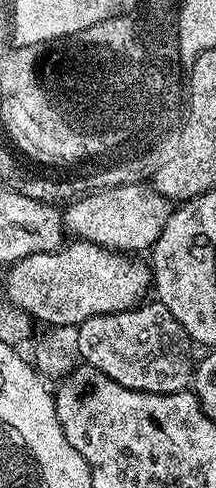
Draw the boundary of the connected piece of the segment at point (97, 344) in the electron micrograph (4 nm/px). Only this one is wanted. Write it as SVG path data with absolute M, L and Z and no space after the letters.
M149 300L132 310L89 318L78 326L78 338L80 361L111 376L123 388L152 394L190 389L195 373L195 343L162 302Z

